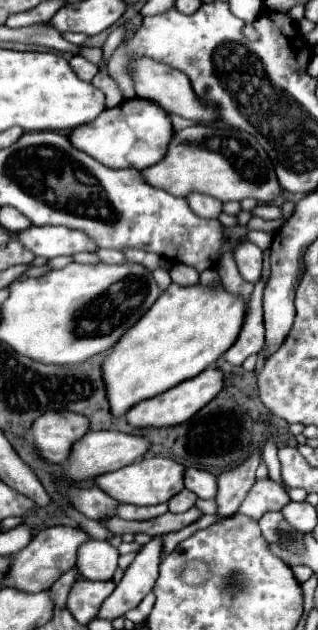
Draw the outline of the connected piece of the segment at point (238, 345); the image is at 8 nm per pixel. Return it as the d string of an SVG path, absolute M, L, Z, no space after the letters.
M263 280L255 284L255 290L249 300L249 308L245 314L243 328L233 342L233 346L223 354L231 364L243 364L243 360L251 354L257 354L265 342L265 326L263 326Z

